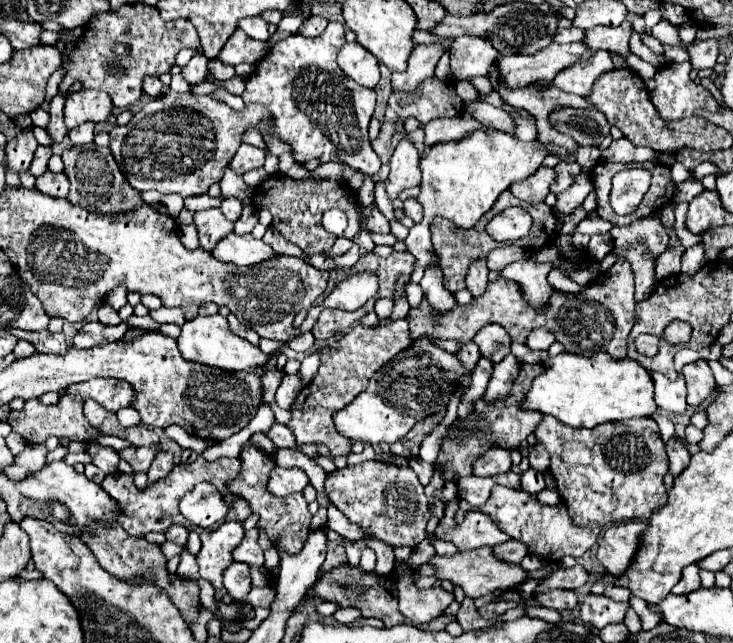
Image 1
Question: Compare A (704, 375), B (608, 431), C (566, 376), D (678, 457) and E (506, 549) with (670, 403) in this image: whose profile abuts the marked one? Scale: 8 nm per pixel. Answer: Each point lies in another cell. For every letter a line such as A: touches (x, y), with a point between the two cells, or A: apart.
A: touches (686, 385)
B: apart
C: touches (654, 392)
D: apart
E: apart

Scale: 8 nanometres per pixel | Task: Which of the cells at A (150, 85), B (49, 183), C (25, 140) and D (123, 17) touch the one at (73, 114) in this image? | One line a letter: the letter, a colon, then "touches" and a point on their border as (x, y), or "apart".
A: apart
B: apart
C: apart
D: touches (103, 91)

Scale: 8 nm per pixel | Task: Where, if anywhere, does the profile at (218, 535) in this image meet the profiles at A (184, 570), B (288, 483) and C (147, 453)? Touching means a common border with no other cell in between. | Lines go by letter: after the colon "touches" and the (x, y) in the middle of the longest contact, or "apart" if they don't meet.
A: touches (197, 565)
B: apart
C: apart

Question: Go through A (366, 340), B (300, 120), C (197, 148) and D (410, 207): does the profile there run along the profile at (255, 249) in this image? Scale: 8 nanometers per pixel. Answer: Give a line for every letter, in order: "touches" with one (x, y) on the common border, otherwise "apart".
A: apart
B: apart
C: apart
D: apart

